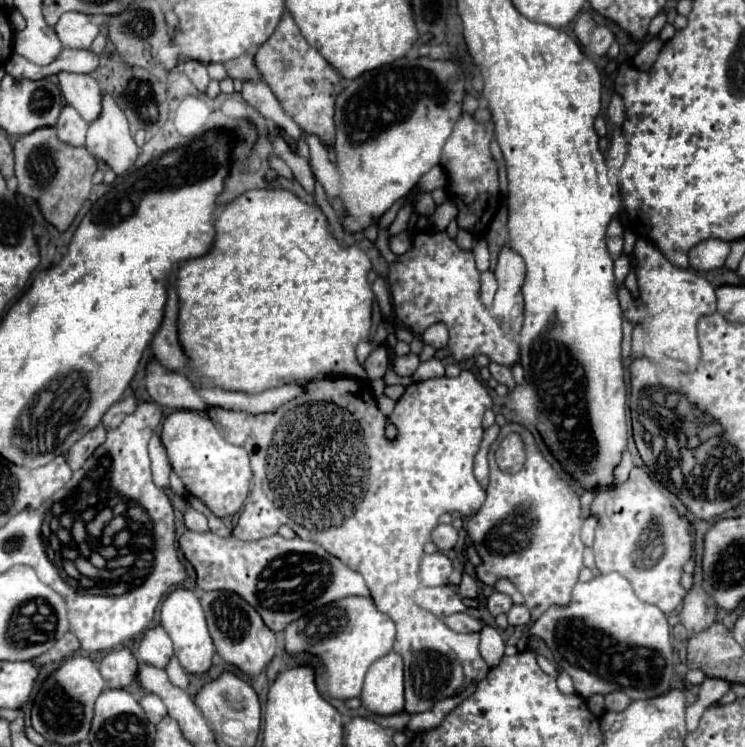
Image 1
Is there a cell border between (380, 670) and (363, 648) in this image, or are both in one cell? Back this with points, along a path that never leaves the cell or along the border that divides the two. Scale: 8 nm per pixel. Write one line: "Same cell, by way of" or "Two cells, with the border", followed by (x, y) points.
Two cells, with the border (360, 698), (367, 671), (375, 661), (385, 657), (392, 650)

